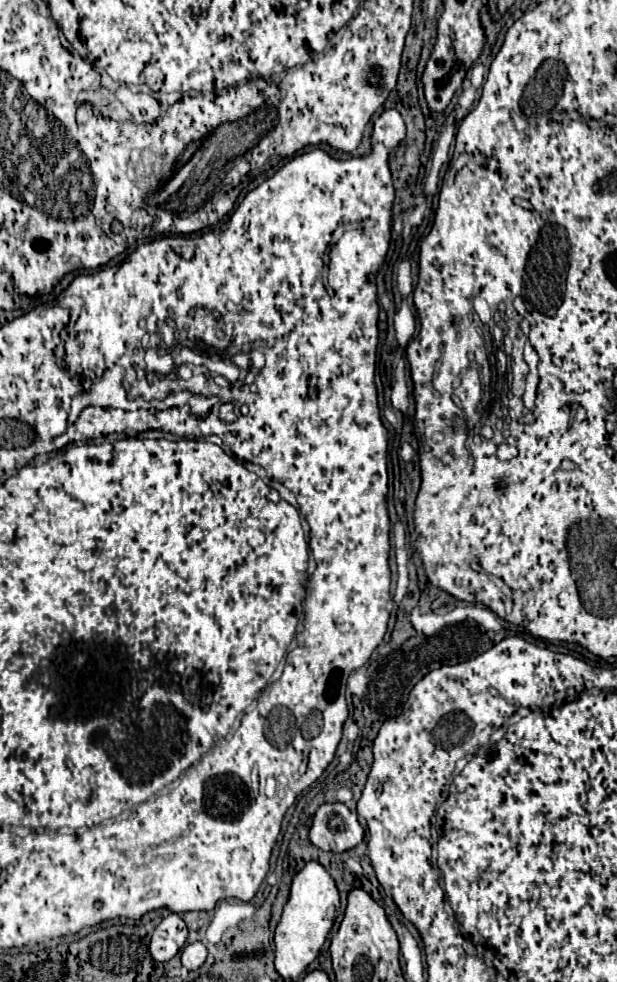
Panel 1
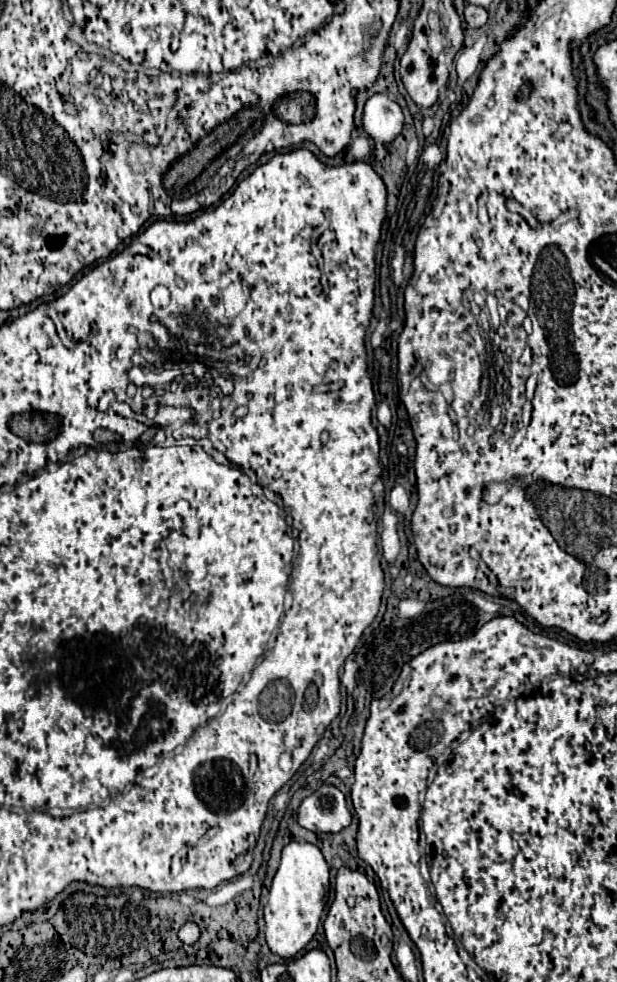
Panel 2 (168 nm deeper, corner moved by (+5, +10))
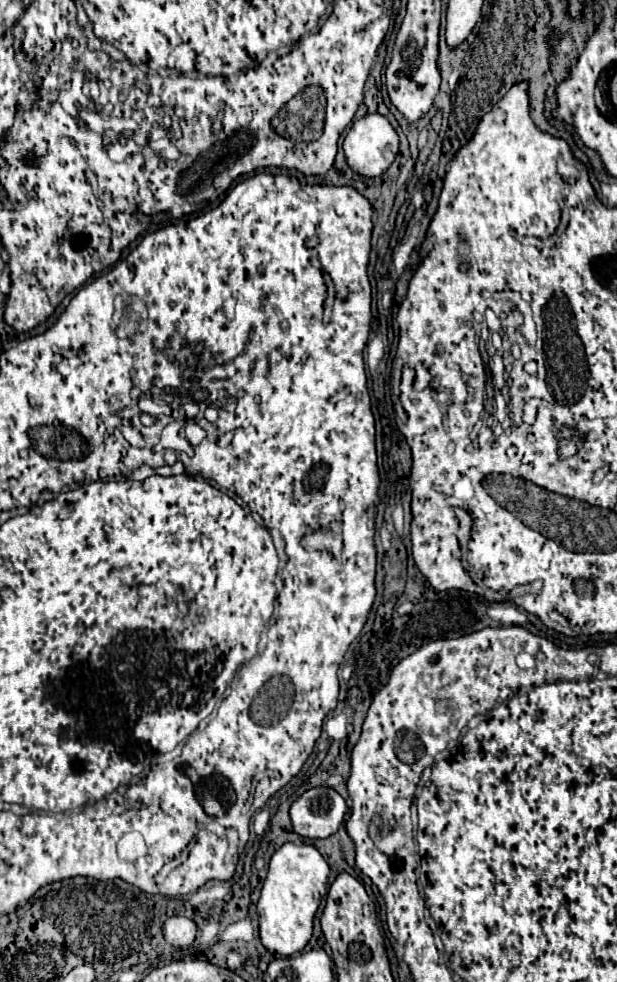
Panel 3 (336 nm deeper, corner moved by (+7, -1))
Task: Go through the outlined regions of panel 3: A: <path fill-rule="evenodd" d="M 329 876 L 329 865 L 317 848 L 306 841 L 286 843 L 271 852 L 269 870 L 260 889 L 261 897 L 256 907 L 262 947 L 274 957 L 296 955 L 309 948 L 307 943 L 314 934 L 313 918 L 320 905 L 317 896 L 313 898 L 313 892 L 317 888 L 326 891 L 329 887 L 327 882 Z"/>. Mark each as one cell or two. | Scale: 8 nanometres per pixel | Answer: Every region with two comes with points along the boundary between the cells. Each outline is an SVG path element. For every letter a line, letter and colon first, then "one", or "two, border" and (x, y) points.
A: one

